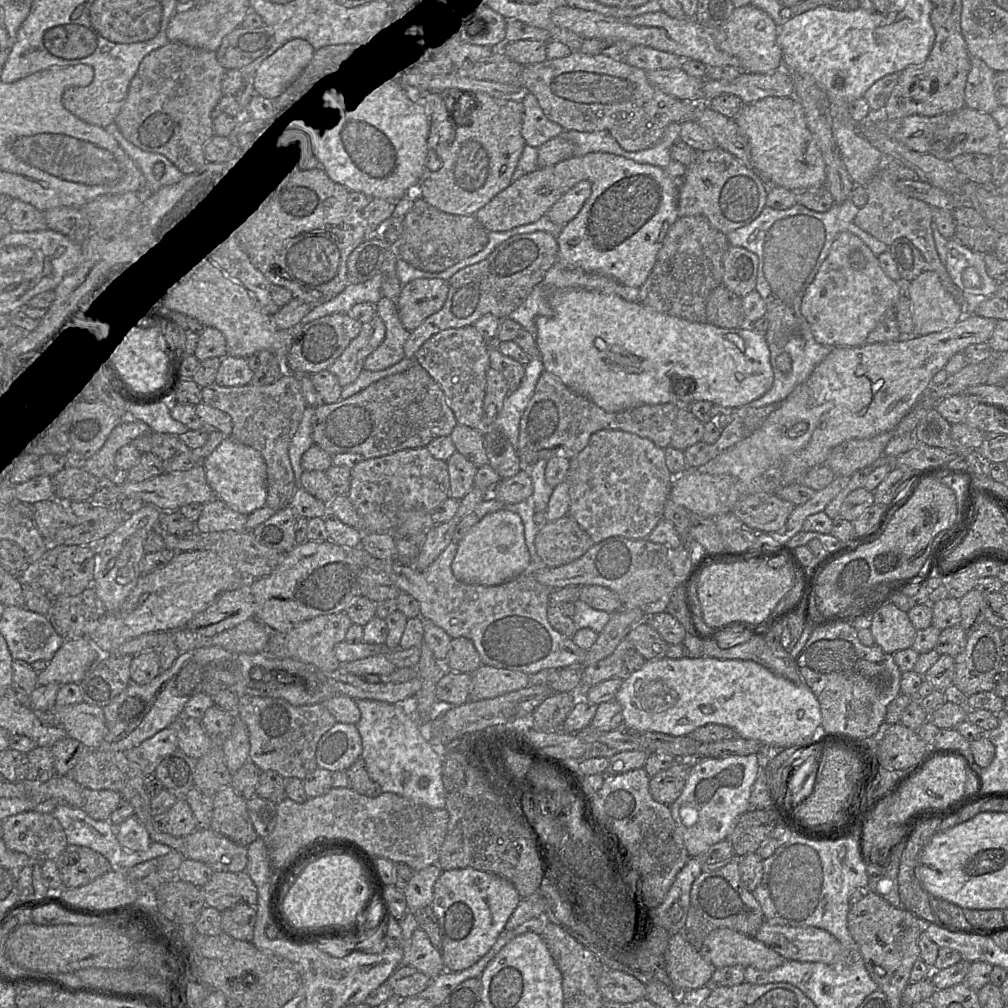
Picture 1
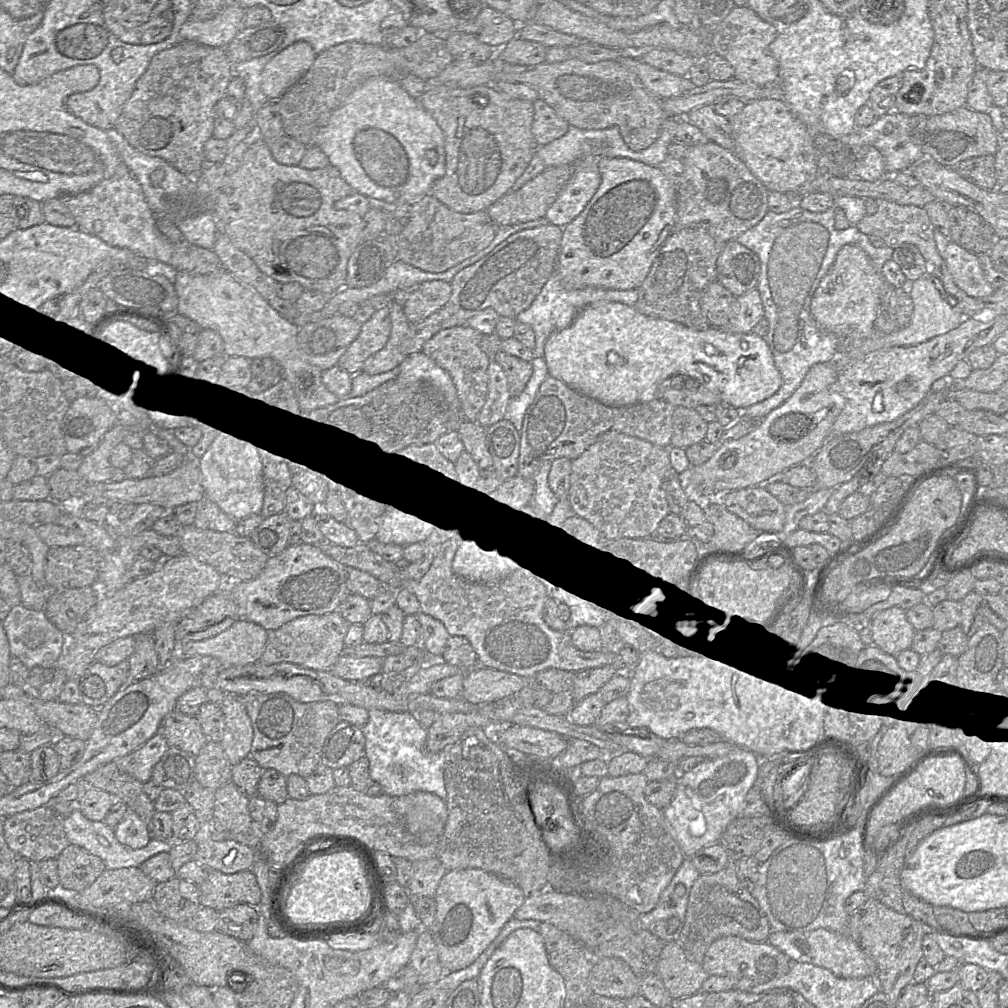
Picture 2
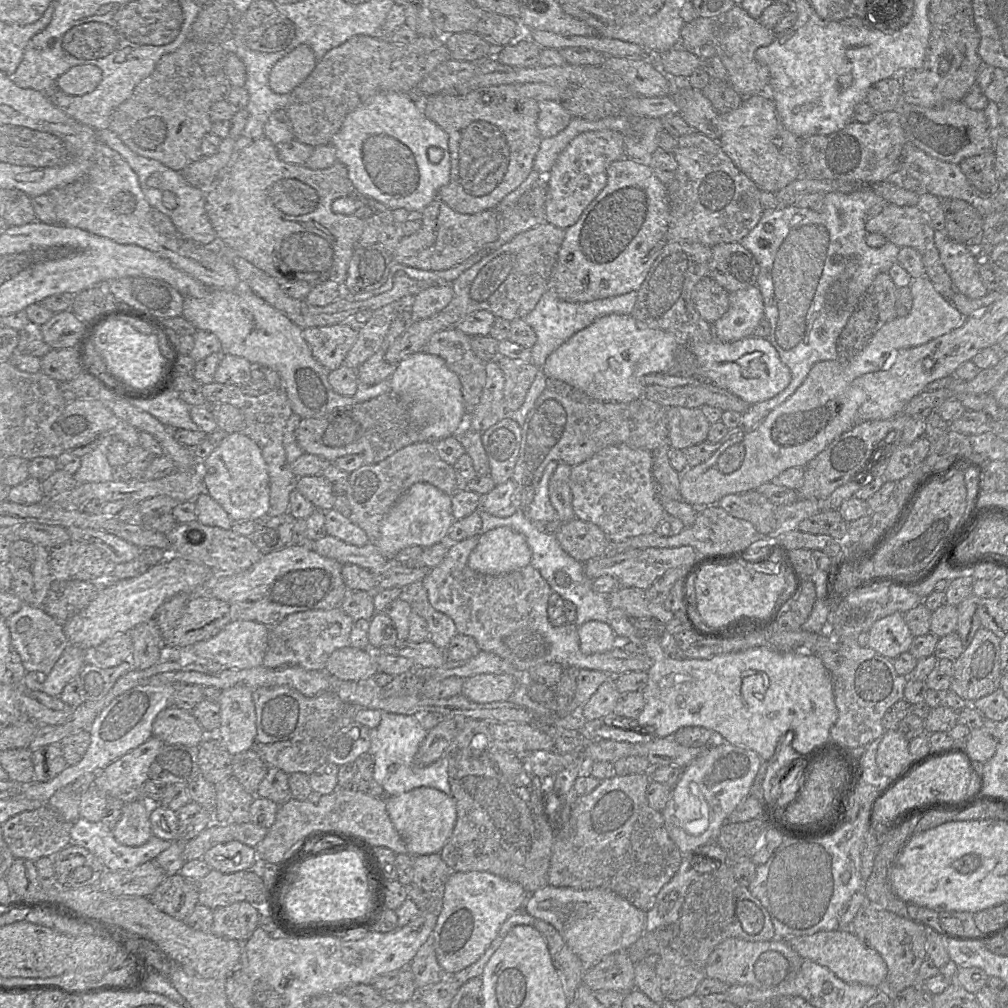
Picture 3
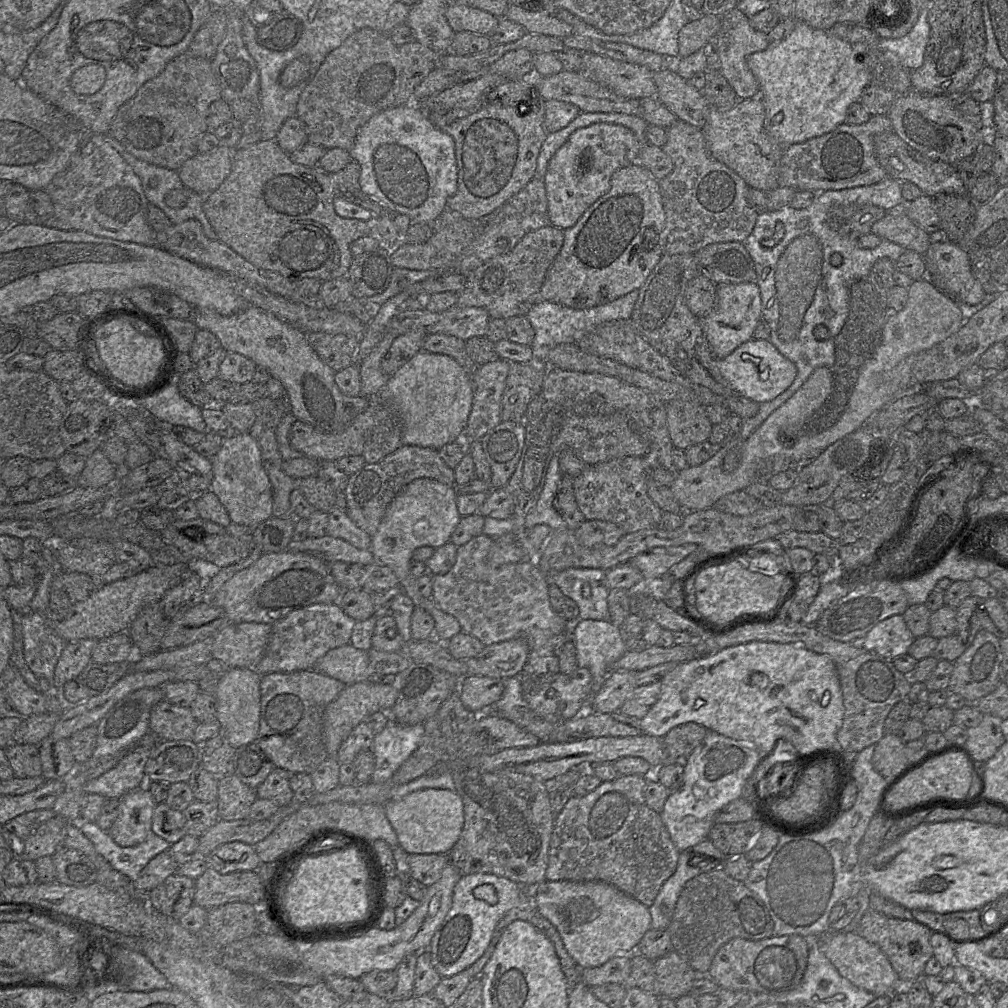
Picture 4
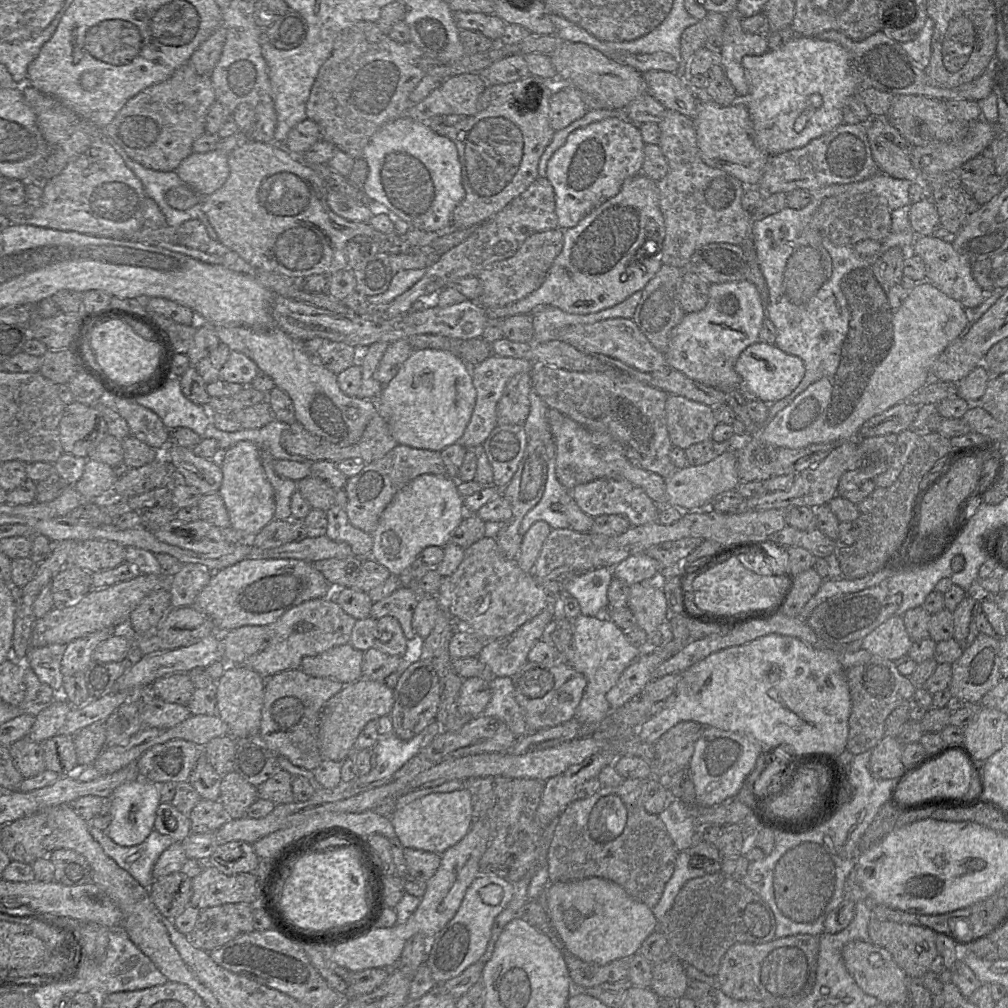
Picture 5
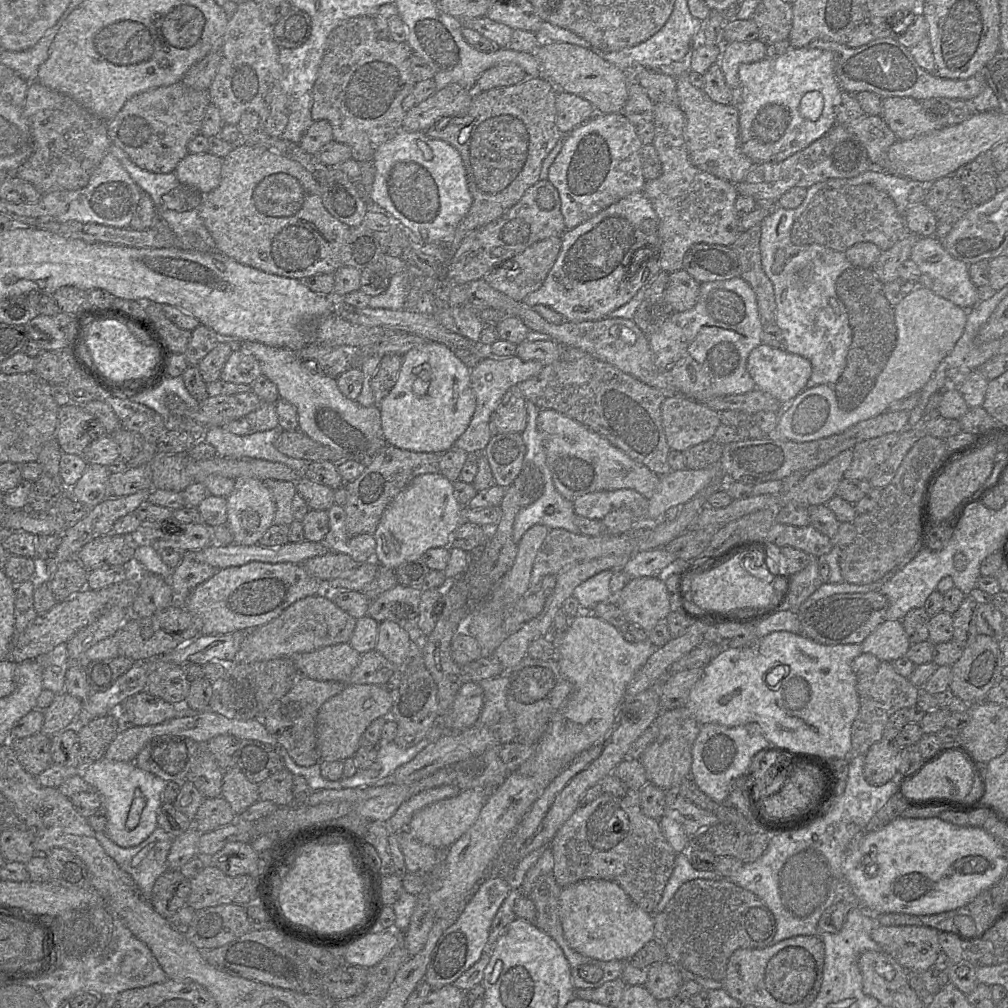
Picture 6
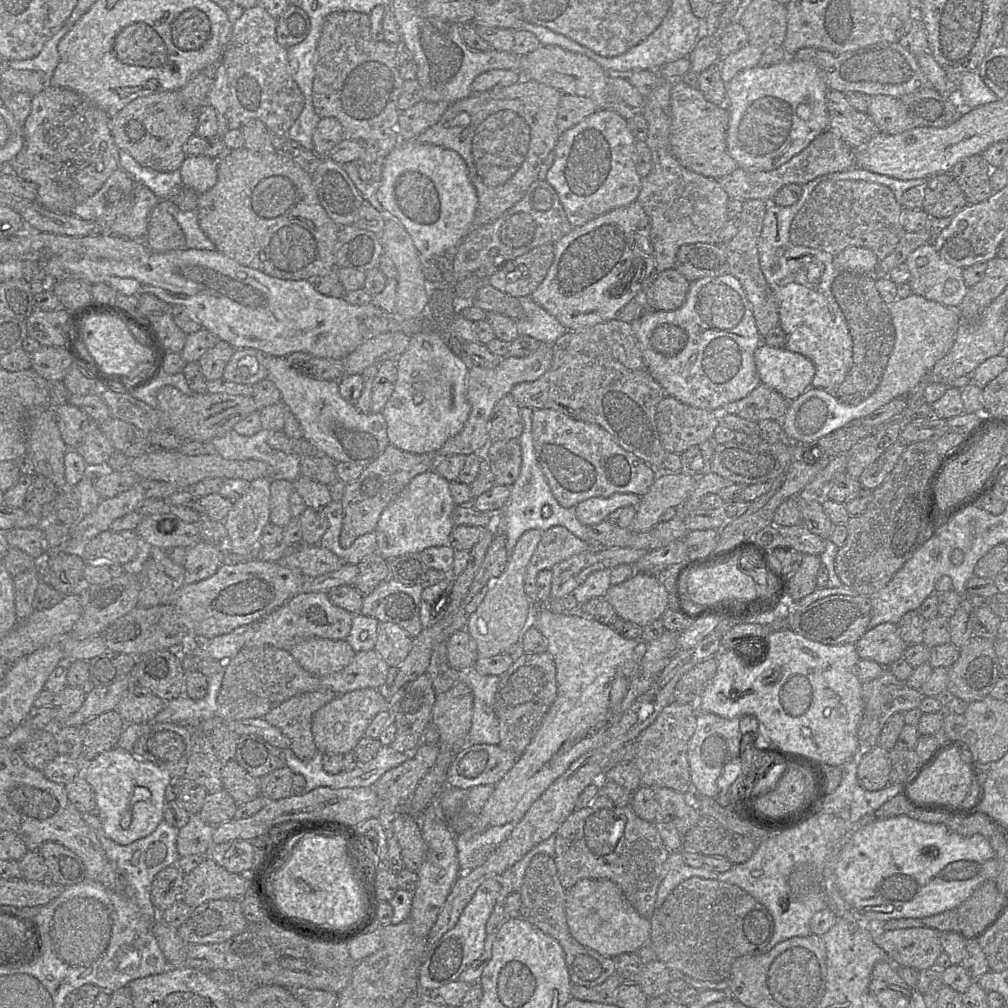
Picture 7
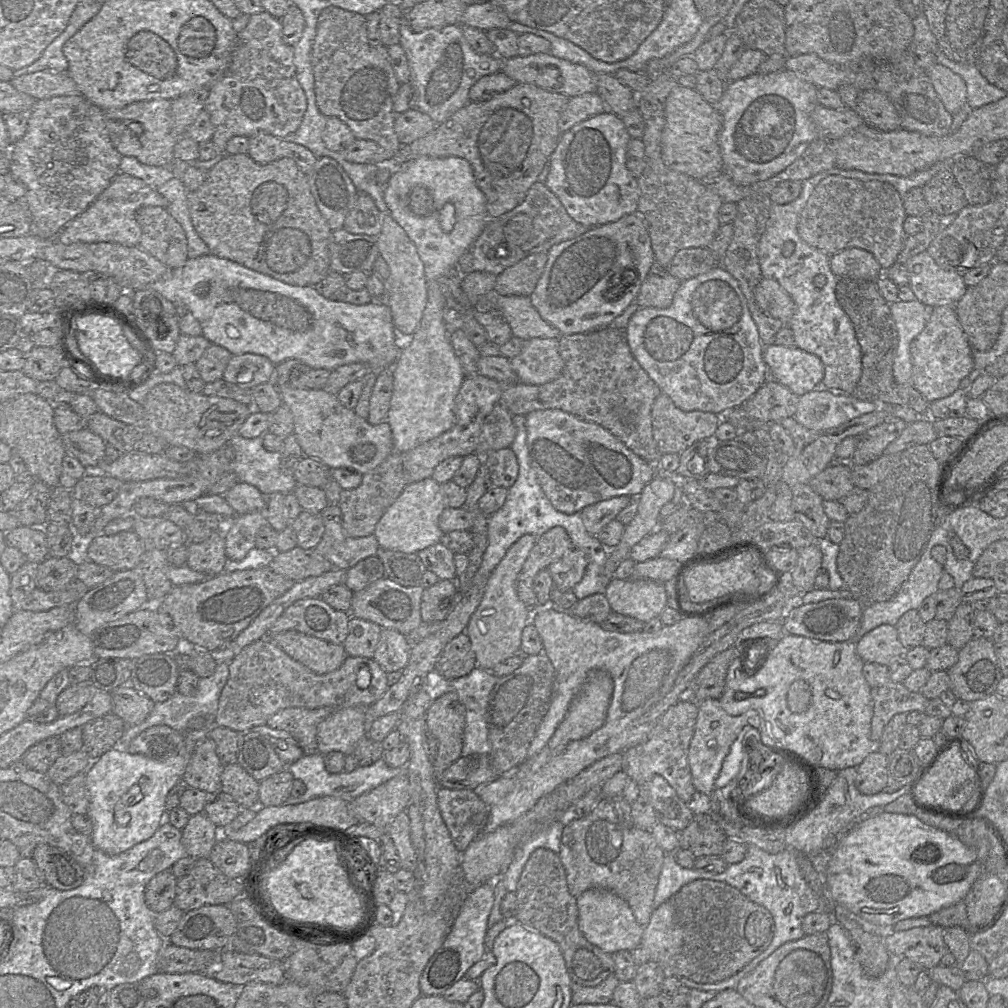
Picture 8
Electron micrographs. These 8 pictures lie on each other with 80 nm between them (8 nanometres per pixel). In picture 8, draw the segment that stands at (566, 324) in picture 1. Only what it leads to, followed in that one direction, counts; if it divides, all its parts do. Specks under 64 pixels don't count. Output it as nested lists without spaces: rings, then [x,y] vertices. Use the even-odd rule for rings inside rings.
[[[768,345],[763,359],[769,376],[801,396],[821,386],[824,365],[816,355],[795,346]]]

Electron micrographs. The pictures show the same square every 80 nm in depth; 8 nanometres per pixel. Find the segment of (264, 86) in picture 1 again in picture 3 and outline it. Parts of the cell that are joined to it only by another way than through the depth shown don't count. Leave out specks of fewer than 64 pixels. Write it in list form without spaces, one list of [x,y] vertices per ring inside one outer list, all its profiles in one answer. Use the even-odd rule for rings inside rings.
[[[301,44],[279,59],[269,73],[269,86],[277,94],[290,94],[313,71],[316,59],[313,50]]]

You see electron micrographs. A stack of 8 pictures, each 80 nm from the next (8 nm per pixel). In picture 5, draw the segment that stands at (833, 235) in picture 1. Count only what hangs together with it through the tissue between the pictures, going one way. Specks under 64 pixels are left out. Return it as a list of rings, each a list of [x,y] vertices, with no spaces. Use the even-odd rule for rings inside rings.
[[[879,171],[874,176],[872,176],[870,178],[867,178],[865,180],[859,181],[859,182],[853,182],[853,183],[849,183],[849,184],[833,184],[833,185],[825,186],[825,187],[822,187],[822,188],[819,188],[819,189],[816,189],[816,190],[813,190],[813,191],[807,191],[811,194],[811,201],[803,209],[795,210],[795,209],[785,207],[784,209],[782,209],[781,211],[779,211],[779,212],[777,212],[773,215],[767,216],[766,218],[762,219],[762,220],[753,222],[753,224],[752,224],[753,244],[754,244],[754,248],[755,248],[755,251],[756,251],[756,256],[757,256],[759,268],[761,270],[761,273],[762,273],[765,281],[766,281],[767,288],[768,288],[768,300],[767,300],[766,305],[765,305],[765,317],[772,322],[772,324],[774,325],[774,327],[776,329],[775,346],[786,354],[794,355],[794,356],[797,356],[797,357],[801,358],[803,363],[804,363],[804,366],[805,366],[805,375],[804,375],[803,379],[801,380],[801,382],[799,383],[799,385],[795,388],[795,390],[790,395],[786,396],[785,398],[769,404],[769,408],[768,408],[769,413],[768,413],[767,422],[769,422],[771,419],[773,419],[779,411],[781,411],[786,406],[788,406],[800,393],[802,393],[804,390],[806,390],[808,388],[808,386],[810,386],[811,384],[820,380],[823,377],[832,378],[835,375],[835,373],[838,369],[839,363],[840,363],[841,349],[842,349],[843,342],[844,342],[844,340],[847,336],[847,333],[848,333],[849,319],[850,319],[850,312],[849,312],[849,308],[848,308],[848,305],[847,305],[847,301],[845,299],[845,296],[844,296],[844,294],[841,290],[841,286],[840,286],[842,278],[847,273],[851,272],[852,270],[855,270],[855,269],[858,269],[858,268],[871,268],[871,266],[877,260],[877,258],[883,252],[885,252],[886,250],[888,250],[890,248],[900,247],[900,248],[902,248],[902,249],[904,249],[908,252],[911,251],[911,247],[912,247],[912,244],[913,244],[913,242],[916,238],[916,234],[911,228],[911,225],[910,225],[910,222],[909,222],[909,213],[905,213],[904,211],[893,211],[893,210],[899,209],[903,206],[906,206],[908,204],[911,204],[910,199],[909,199],[909,187],[910,187],[910,185],[911,185],[911,182],[909,180],[893,178],[893,177]],[[860,193],[873,194],[873,195],[879,196],[881,198],[884,198],[886,200],[887,206],[891,210],[891,218],[892,218],[891,231],[888,234],[888,236],[882,241],[879,253],[877,255],[874,255],[874,256],[862,256],[862,255],[860,255],[859,253],[856,252],[856,250],[854,249],[853,246],[838,246],[838,245],[835,245],[829,239],[827,239],[825,236],[823,236],[818,231],[816,231],[816,230],[814,230],[813,228],[810,227],[810,221],[812,219],[812,216],[813,216],[814,212],[816,211],[816,209],[818,208],[820,203],[825,198],[834,197],[834,196],[838,196],[838,195],[841,195],[841,194],[854,195],[854,194],[860,194]]]

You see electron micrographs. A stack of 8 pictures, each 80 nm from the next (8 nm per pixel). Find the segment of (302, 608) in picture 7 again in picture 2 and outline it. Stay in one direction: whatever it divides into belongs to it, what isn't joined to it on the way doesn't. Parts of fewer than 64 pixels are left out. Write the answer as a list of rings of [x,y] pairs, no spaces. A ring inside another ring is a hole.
[[[338,611],[324,615],[298,617],[282,627],[268,632],[266,648],[259,661],[266,665],[292,663],[316,671],[330,672],[345,649],[344,640],[349,627],[350,623]]]

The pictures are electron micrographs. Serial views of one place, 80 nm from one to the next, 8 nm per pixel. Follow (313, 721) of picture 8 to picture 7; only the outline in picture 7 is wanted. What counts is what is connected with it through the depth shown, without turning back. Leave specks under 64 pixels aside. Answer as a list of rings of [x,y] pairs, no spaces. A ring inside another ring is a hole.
[[[331,690],[296,695],[268,712],[264,720],[288,737],[289,749],[301,761],[308,762],[318,752],[312,735],[312,717],[335,698]]]

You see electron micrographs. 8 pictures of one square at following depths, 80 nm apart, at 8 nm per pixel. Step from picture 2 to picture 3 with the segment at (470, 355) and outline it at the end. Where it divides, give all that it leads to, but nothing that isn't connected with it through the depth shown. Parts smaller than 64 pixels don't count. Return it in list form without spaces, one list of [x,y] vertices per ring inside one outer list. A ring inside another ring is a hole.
[[[451,328],[434,333],[423,349],[441,357],[458,375],[467,417],[479,404],[486,382],[486,363],[474,354],[470,338],[462,331]]]

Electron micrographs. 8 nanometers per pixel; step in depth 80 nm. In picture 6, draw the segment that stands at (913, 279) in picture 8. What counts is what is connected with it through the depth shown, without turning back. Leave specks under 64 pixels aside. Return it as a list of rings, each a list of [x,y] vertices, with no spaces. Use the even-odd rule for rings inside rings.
[[[919,237],[911,250],[910,259],[916,263],[921,272],[917,285],[930,289],[967,311],[981,300],[980,289],[972,283],[969,277],[969,265],[953,258],[937,237]]]

